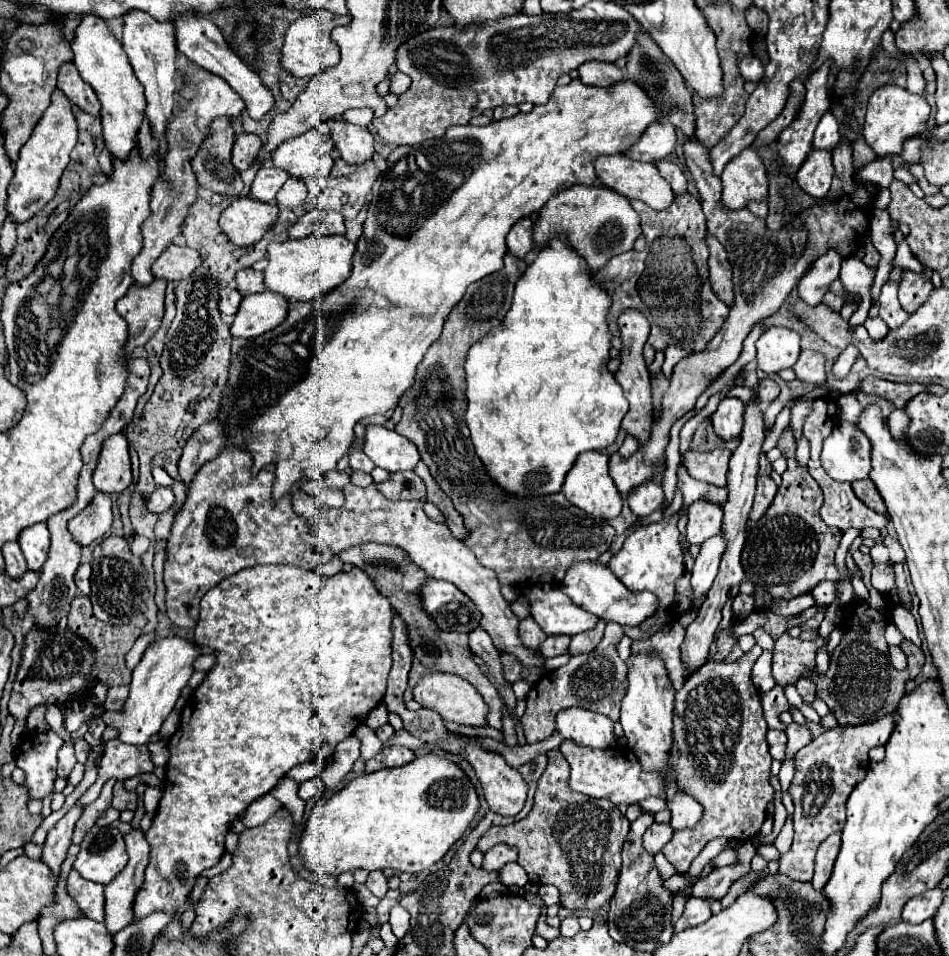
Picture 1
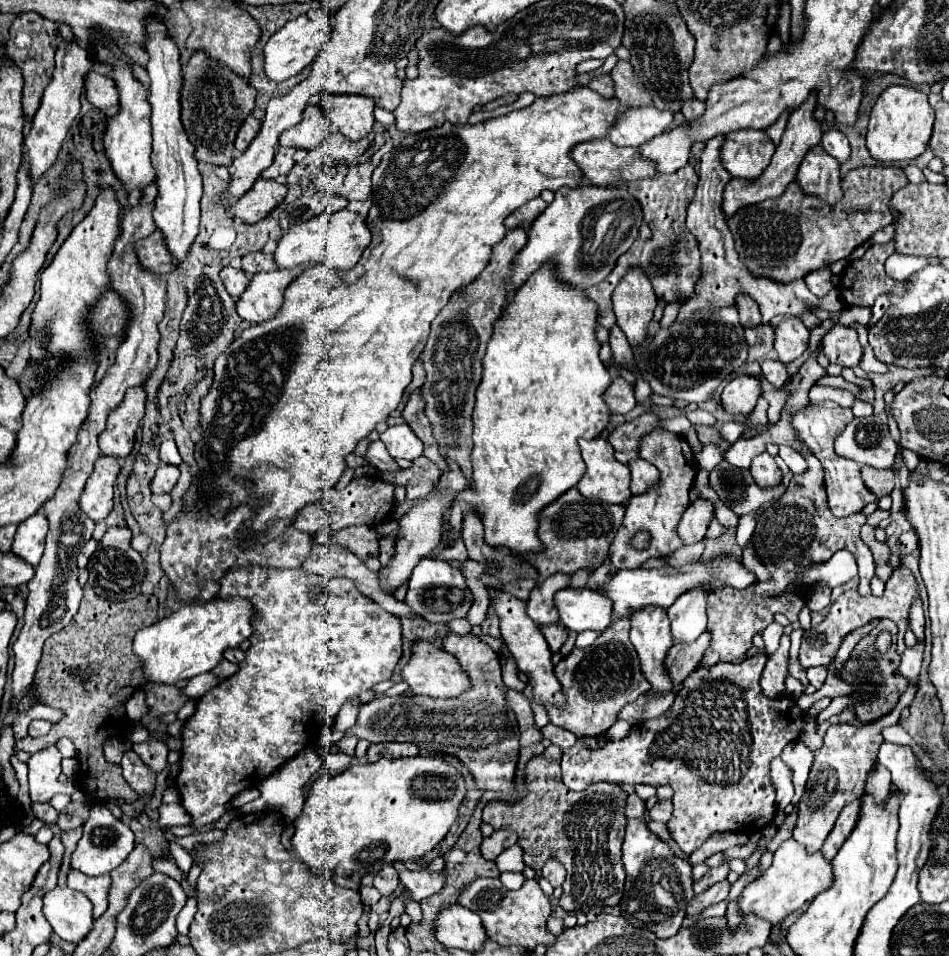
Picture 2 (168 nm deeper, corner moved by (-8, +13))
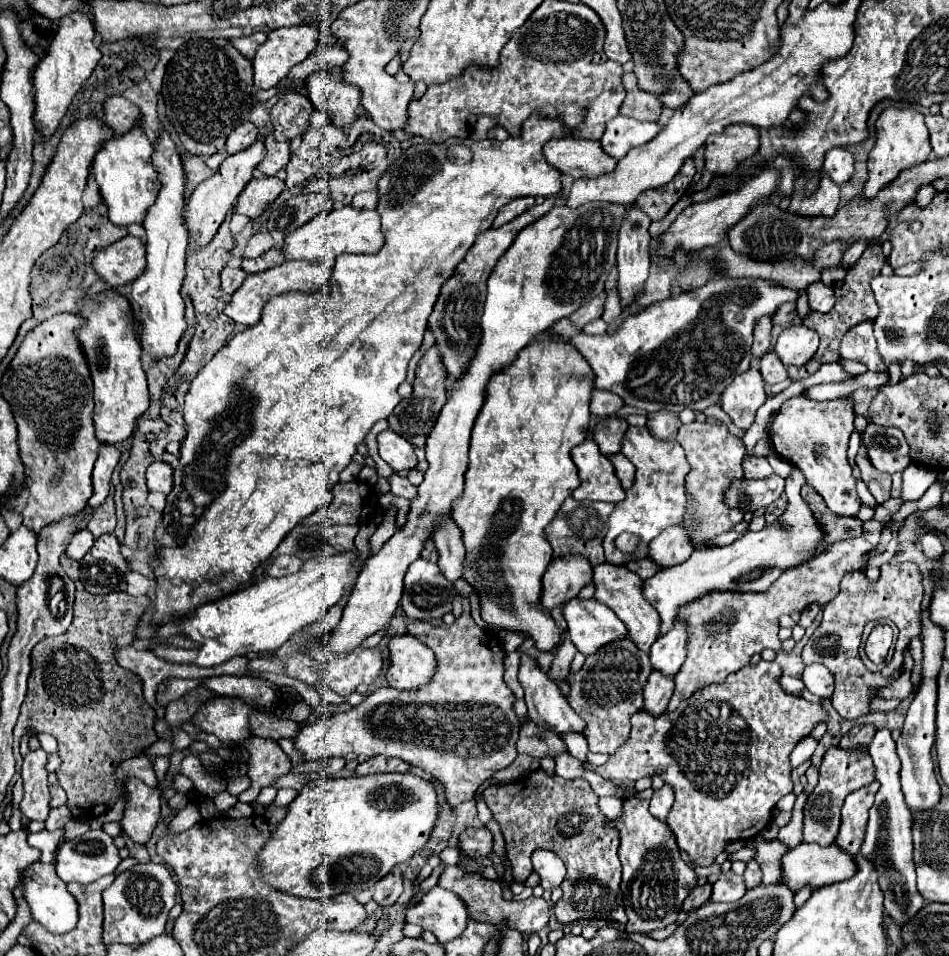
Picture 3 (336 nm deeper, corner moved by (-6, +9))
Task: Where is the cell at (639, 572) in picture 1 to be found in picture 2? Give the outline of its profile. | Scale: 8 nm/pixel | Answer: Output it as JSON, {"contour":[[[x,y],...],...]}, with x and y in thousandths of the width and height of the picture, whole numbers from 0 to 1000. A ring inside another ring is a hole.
{"contour":[[[695,447],[687,449],[685,453],[681,453],[674,459],[672,474],[677,480],[681,480],[683,484],[693,488],[695,503],[691,509],[683,512],[681,516],[664,520],[664,524],[660,528],[658,545],[655,545],[647,566],[643,568],[643,589],[647,595],[668,595],[668,593],[674,593],[685,583],[706,581],[708,576],[719,572],[719,566],[714,566],[714,562],[712,562],[712,549],[714,549],[719,537],[723,535],[723,530],[727,528],[725,516],[729,512],[729,505],[731,505],[731,499],[736,493],[733,478],[729,476],[729,470],[721,461],[721,457],[706,453],[706,451],[700,451]],[[670,555],[685,555],[687,566],[685,566],[683,574],[672,576],[662,570]]]}

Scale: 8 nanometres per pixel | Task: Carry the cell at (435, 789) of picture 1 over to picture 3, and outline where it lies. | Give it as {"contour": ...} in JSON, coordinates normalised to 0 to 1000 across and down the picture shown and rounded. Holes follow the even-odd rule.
{"contour":[[[434,809],[331,815],[306,840],[299,859],[274,890],[274,907],[287,928],[312,938],[373,936],[447,888],[462,853],[459,821]]]}

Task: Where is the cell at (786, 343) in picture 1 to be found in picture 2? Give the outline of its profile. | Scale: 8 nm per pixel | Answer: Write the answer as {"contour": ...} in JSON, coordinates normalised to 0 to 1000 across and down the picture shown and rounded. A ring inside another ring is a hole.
{"contour":[[[830,332],[818,342],[816,365],[824,380],[841,376],[854,361],[854,346],[847,342],[843,332]]]}

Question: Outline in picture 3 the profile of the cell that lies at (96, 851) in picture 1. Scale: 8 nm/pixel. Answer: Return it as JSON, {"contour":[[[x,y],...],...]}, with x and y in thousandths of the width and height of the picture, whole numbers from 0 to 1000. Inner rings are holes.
{"contour":[[[95,867],[86,876],[65,884],[59,913],[70,924],[97,924],[107,915],[120,913],[126,903],[120,878],[110,867]]]}

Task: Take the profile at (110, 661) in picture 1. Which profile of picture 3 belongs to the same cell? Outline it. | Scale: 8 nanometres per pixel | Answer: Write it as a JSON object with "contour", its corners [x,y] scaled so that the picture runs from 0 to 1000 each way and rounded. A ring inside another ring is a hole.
{"contour":[[[67,583],[65,593],[70,599],[76,599],[80,610],[78,650],[67,664],[51,666],[34,681],[36,702],[15,769],[34,765],[36,769],[53,767],[59,771],[65,792],[61,819],[72,832],[76,853],[93,859],[114,848],[129,832],[122,802],[146,791],[166,773],[162,765],[164,744],[152,733],[150,710],[122,691],[122,681],[143,671],[143,656],[158,627],[135,620],[97,622],[80,601],[80,587]]]}

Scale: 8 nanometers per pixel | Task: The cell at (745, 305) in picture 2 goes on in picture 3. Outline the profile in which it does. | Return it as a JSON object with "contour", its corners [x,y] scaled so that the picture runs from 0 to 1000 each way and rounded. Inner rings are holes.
{"contour":[[[803,332],[801,336],[797,336],[797,344],[795,344],[795,359],[792,359],[792,369],[795,373],[803,373],[809,363],[811,363],[811,346],[813,346],[813,338],[809,332]]]}

